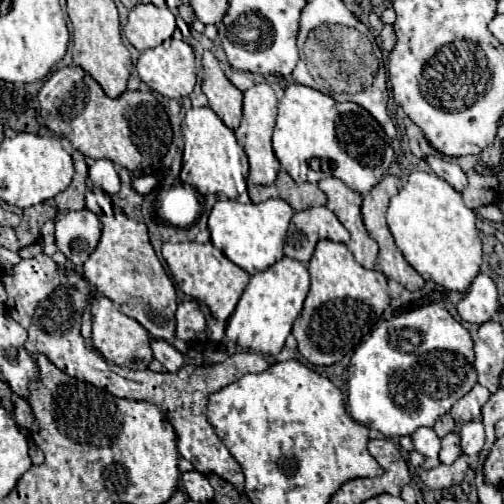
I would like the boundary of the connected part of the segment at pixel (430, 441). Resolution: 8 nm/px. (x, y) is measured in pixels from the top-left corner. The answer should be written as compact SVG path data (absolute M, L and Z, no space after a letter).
M421 427L421 429L417 429L413 435L411 435L411 439L413 439L413 445L415 445L415 451L419 451L421 455L425 455L425 457L437 457L439 455L439 443L441 443L441 439L437 437L437 433L433 431L433 429L427 429L427 427Z

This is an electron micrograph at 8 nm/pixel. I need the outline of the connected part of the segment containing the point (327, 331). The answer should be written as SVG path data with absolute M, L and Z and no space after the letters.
M323 239L317 243L315 253L309 261L309 275L311 275L311 291L305 299L301 315L293 323L293 335L297 339L299 353L311 363L311 365L333 365L339 363L347 353L351 353L379 323L383 311L389 307L389 295L387 295L387 279L381 271L365 269L361 267L353 253L343 243L335 243L329 239Z

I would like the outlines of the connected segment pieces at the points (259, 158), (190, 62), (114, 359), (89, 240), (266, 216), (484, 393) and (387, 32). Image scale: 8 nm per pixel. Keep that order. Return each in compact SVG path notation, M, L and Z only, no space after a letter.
M259 83L243 93L243 109L240 126L235 130L238 143L244 148L249 157L249 181L255 185L273 185L279 173L279 161L271 147L273 125L277 117L277 97L275 91L267 83Z
M181 39L165 41L159 47L147 49L139 55L137 73L153 91L157 91L165 97L171 97L171 99L183 99L195 87L195 55L193 55L193 49Z
M91 291L91 315L93 315L93 331L91 331L91 341L95 345L95 349L111 363L115 365L123 365L129 369L147 369L147 365L153 359L151 353L151 345L149 345L149 333L143 325L139 325L135 319L123 315L119 311L119 305L113 303L111 299L107 299L105 295Z
M89 209L69 211L55 219L55 243L75 267L83 267L99 239L101 221Z
M233 199L217 201L209 215L211 243L221 249L235 265L245 269L249 275L269 269L283 257L283 241L287 237L287 227L293 217L293 209L287 201L269 199L263 203L239 203Z
M475 385L465 397L461 397L453 407L451 407L451 417L455 421L467 423L467 421L475 421L481 419L481 407L487 403L487 399L491 397L491 393L483 387L483 385Z
M385 25L379 37L381 37L381 47L383 47L385 51L391 51L393 45L395 45L395 31L393 31L393 27L391 27L391 25Z

